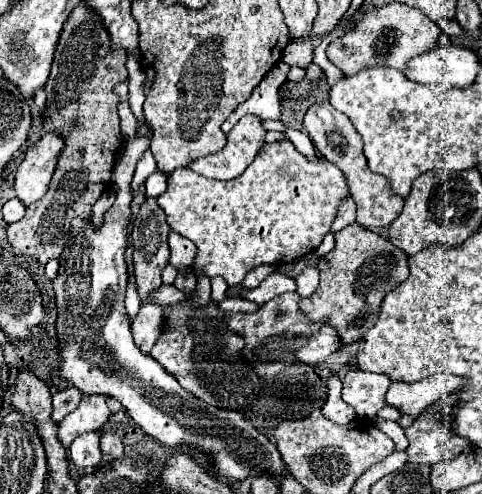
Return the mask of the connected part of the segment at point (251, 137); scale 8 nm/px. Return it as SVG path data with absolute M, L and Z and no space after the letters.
M255 114L243 116L237 122L237 126L229 132L227 144L221 152L207 158L199 158L191 162L189 168L207 178L217 180L237 178L253 162L253 158L265 144L267 130L261 124L263 124L261 118Z

